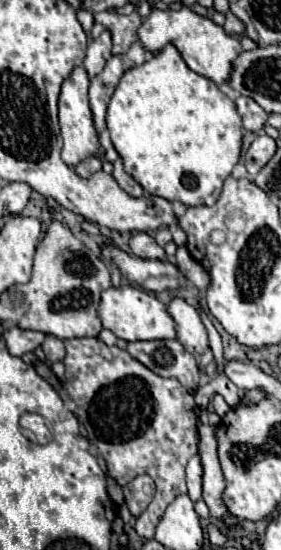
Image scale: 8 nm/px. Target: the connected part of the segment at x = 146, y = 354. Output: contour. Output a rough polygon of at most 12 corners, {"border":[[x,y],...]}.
{"border":[[175,339],[133,341],[127,353],[187,389],[199,385],[199,367]]}

